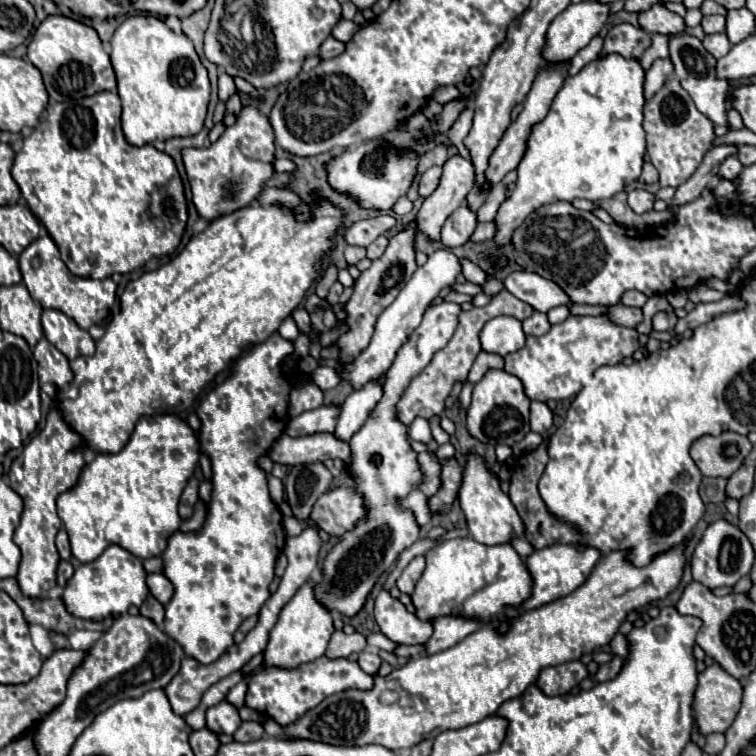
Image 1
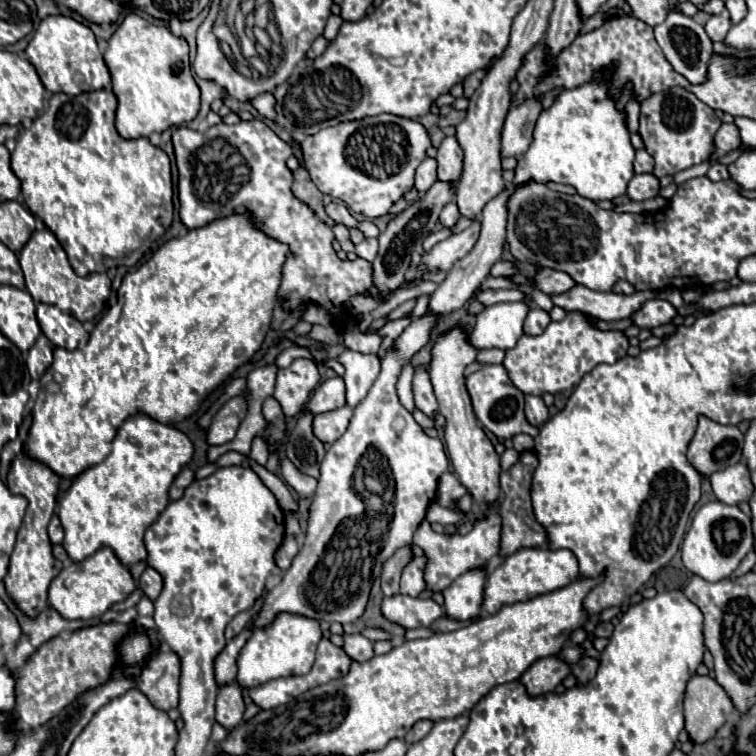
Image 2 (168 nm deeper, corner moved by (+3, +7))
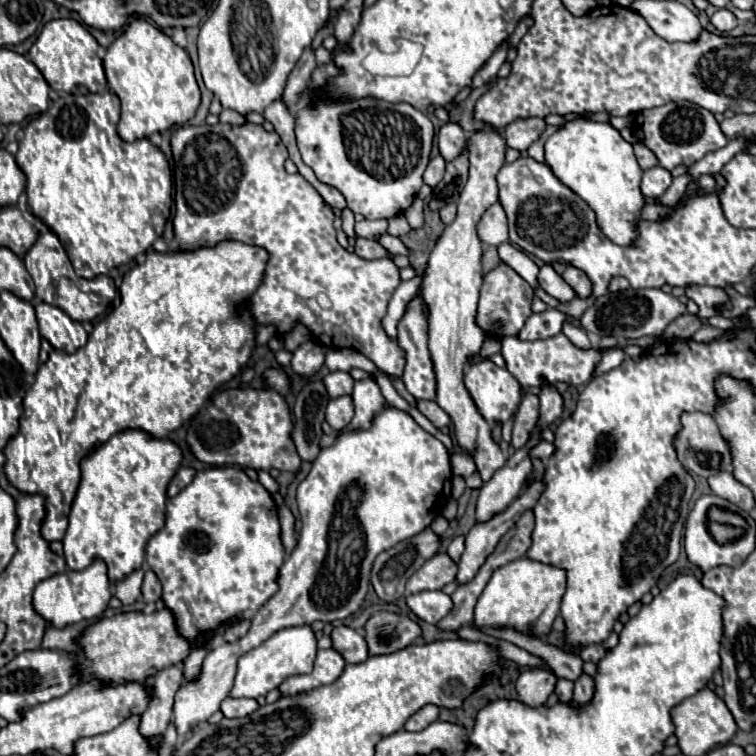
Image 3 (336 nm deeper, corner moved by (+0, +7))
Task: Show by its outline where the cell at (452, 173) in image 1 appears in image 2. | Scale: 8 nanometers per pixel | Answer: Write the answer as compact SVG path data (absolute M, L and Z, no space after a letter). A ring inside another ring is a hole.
M445 137L437 149L437 175L441 181L457 183L463 171L463 149L455 137Z

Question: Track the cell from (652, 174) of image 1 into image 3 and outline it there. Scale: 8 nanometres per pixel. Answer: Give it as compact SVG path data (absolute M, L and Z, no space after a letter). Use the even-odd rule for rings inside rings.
M636 143L636 145L634 145L634 153L636 153L636 159L638 159L638 163L640 163L642 171L646 171L646 169L650 169L650 167L656 167L656 165L658 165L658 159L654 157L654 153L652 153L650 149L646 149L646 145Z

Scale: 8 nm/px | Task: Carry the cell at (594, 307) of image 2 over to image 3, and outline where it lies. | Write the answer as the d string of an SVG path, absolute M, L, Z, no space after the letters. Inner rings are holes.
M550 265L540 267L538 285L540 285L548 295L552 295L554 299L558 299L560 303L570 303L572 299L578 297L576 291L574 291Z

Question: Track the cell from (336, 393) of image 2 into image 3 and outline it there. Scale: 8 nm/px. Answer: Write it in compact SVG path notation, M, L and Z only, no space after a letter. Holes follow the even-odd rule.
M334 371L334 373L328 373L324 377L324 385L326 385L328 397L330 399L336 399L336 397L342 397L342 395L350 395L352 393L354 379L348 373L344 373L344 371Z

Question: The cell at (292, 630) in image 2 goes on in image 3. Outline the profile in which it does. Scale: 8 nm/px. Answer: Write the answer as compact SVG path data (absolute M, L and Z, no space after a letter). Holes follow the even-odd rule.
M310 625L302 627L286 627L274 633L260 647L248 651L238 659L238 671L232 687L232 697L260 697L268 691L276 689L290 675L304 675L312 671L312 663L318 651L318 641Z

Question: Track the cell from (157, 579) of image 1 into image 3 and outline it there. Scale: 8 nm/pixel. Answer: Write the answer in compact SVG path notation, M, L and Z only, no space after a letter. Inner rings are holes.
M146 569L144 583L142 583L142 597L146 603L156 603L162 597L162 585L152 569Z

